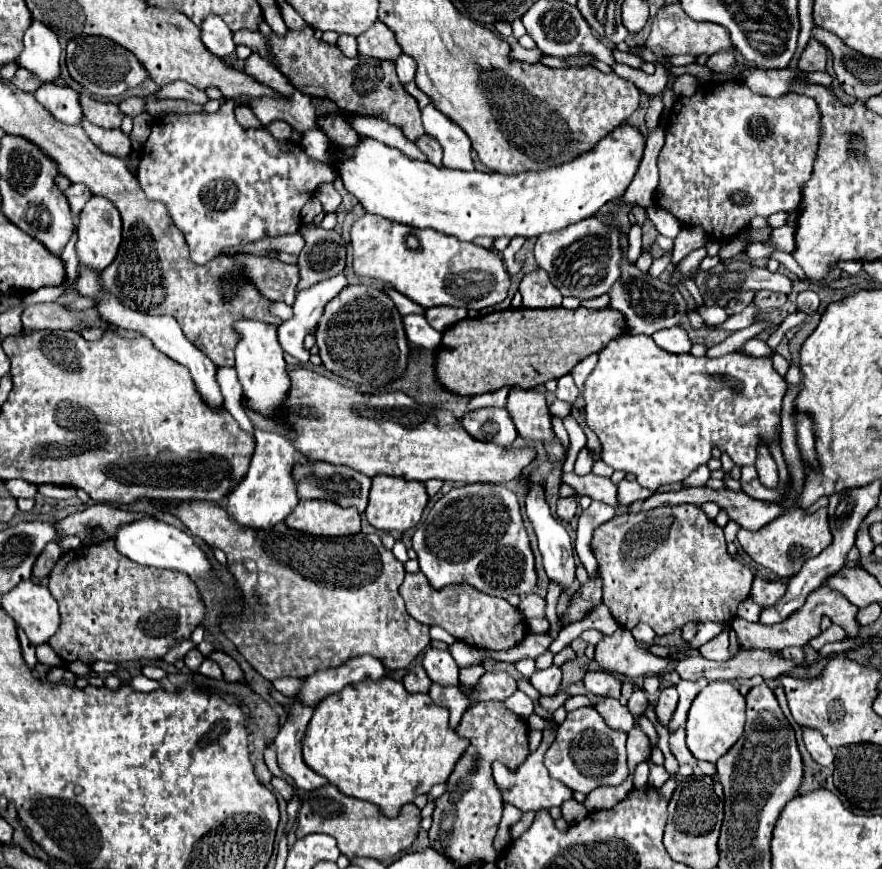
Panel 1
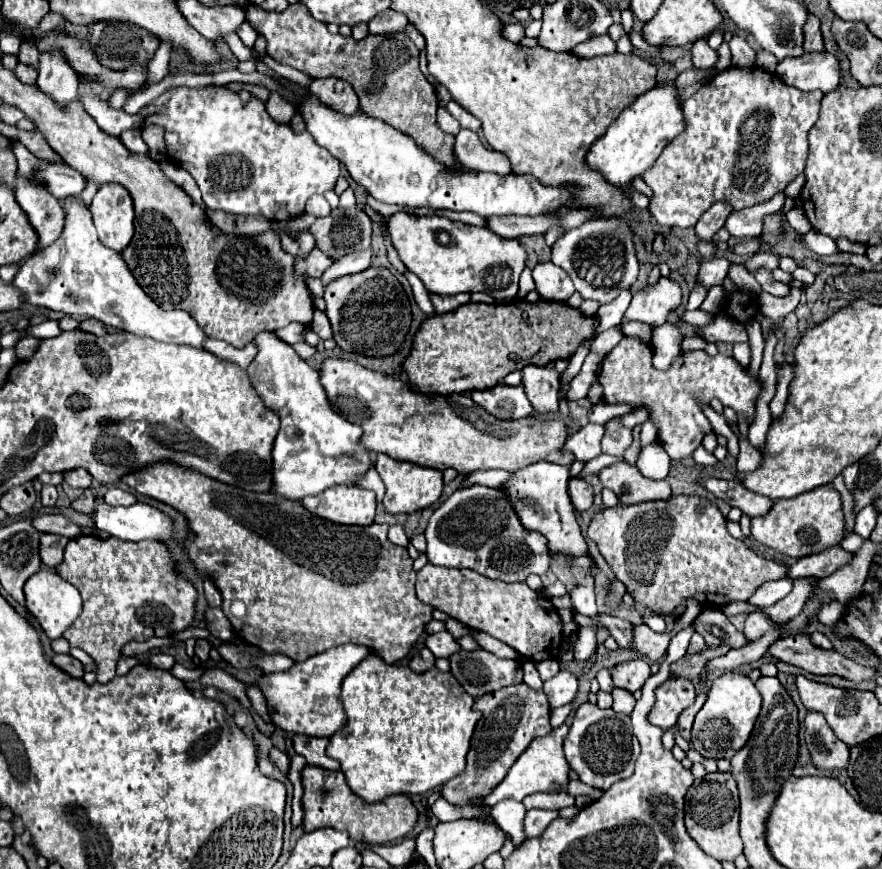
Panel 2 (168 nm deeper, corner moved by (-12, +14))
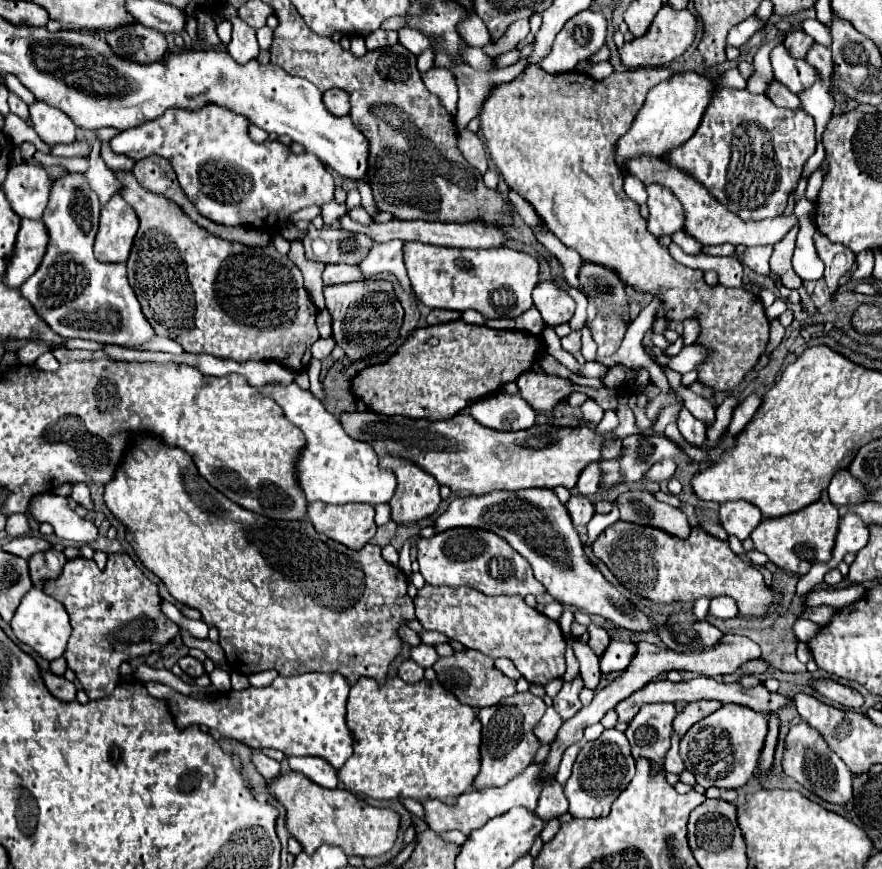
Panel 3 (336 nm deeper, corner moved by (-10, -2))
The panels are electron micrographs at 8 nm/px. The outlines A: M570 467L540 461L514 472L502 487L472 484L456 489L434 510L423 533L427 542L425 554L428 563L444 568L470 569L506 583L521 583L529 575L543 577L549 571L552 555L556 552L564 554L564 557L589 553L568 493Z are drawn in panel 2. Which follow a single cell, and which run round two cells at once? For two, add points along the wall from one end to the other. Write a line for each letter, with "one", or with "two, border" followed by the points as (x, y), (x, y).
A: two, border (502, 486), (510, 498), (519, 521), (527, 529), (539, 531), (545, 537), (551, 555)

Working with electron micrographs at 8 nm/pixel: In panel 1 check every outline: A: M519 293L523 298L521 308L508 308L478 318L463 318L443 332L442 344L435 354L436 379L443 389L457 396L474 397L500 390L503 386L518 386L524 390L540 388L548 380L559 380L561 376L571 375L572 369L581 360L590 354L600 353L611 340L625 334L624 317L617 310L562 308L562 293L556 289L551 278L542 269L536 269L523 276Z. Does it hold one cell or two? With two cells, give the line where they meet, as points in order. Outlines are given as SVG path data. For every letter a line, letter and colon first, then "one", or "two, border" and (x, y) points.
A: two, border (522, 307), (534, 309), (560, 307)

